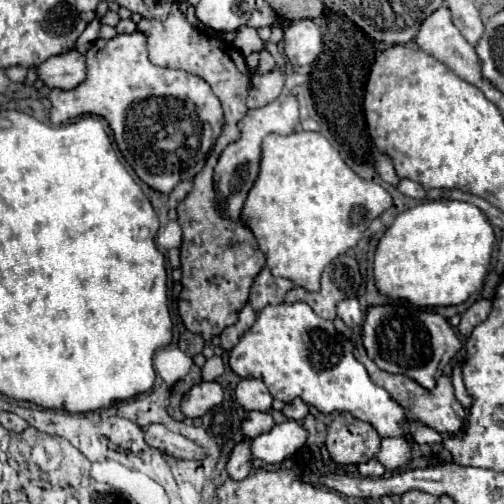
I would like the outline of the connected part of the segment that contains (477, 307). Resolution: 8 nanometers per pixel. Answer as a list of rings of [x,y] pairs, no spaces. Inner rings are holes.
[[[482,298],[482,300],[474,302],[474,304],[462,314],[462,320],[460,320],[460,326],[458,326],[460,334],[462,334],[462,336],[470,336],[472,330],[476,328],[476,324],[480,324],[482,320],[486,320],[490,308],[492,308],[492,300]]]

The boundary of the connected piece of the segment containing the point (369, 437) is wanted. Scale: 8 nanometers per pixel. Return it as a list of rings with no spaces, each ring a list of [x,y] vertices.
[[[338,414],[332,424],[328,426],[328,434],[326,434],[326,448],[330,452],[330,458],[336,464],[366,464],[368,460],[372,460],[376,456],[376,452],[380,450],[380,436],[376,432],[376,428],[372,428],[372,424],[356,420],[352,414]]]

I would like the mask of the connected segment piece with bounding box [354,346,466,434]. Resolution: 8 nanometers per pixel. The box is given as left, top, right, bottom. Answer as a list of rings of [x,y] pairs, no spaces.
[[[362,346],[354,348],[354,356],[366,366],[366,370],[368,370],[368,374],[370,374],[370,378],[372,378],[374,384],[382,386],[392,396],[392,400],[400,400],[400,404],[404,404],[404,408],[408,408],[408,412],[412,412],[412,420],[422,422],[424,426],[430,426],[430,428],[434,428],[440,434],[452,434],[452,432],[456,432],[456,430],[462,428],[466,412],[464,412],[462,404],[456,400],[454,388],[452,388],[452,382],[450,382],[448,376],[442,376],[438,380],[438,386],[434,390],[426,390],[420,384],[416,384],[412,378],[408,378],[408,376],[388,374],[388,372],[380,370],[372,360],[368,360],[366,350]]]

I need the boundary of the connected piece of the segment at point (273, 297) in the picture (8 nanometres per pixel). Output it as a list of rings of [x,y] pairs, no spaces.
[[[264,266],[260,274],[256,276],[252,290],[250,290],[250,304],[254,310],[262,310],[268,304],[282,304],[284,294],[292,288],[294,284],[286,278],[276,278],[270,274],[270,270]]]

